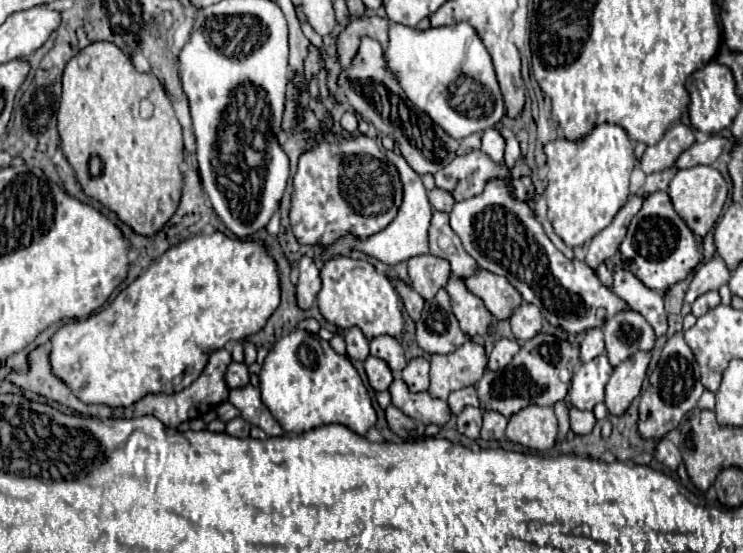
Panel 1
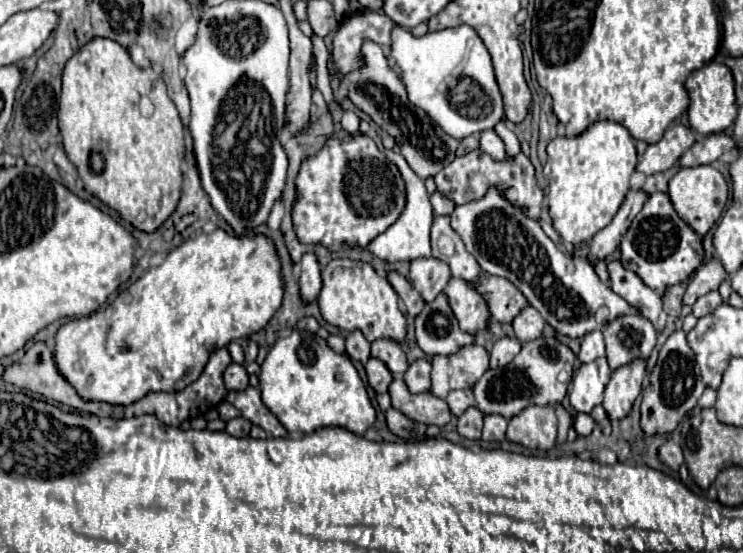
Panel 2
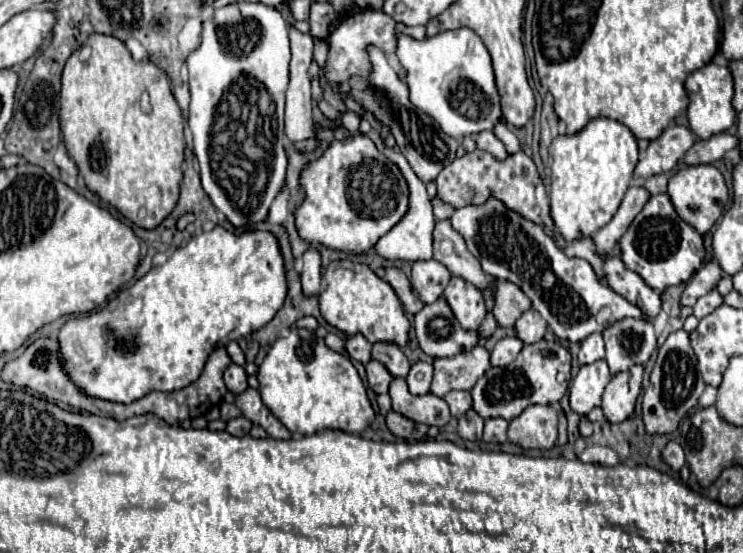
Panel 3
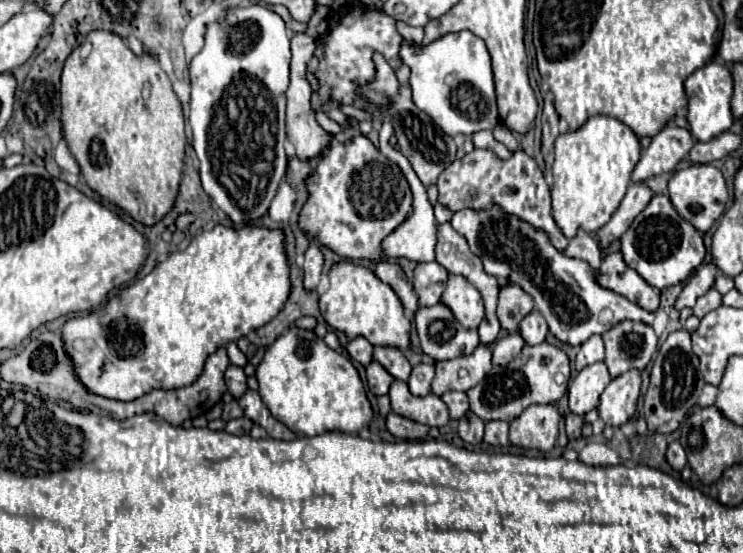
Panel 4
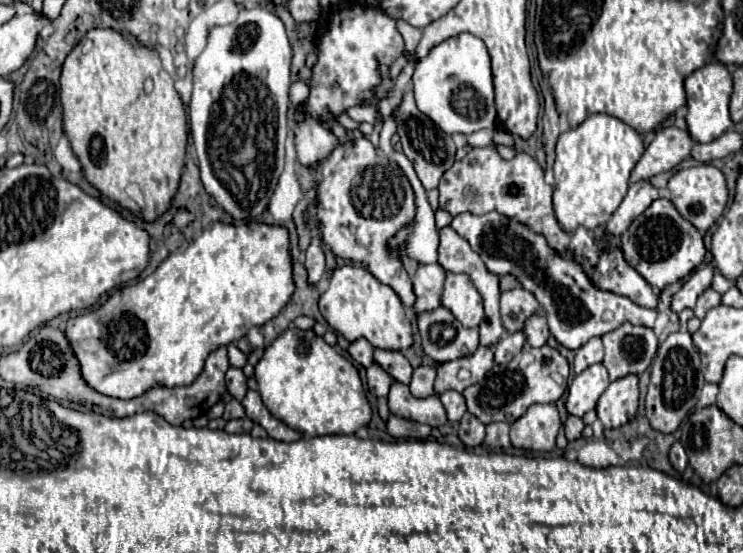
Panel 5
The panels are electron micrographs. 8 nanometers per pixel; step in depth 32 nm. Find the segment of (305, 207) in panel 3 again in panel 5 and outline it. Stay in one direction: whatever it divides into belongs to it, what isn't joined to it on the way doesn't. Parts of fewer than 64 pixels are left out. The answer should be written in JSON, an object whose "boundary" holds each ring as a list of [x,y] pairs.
{"boundary":[[[368,138],[338,144],[328,158],[320,162],[322,180],[316,186],[314,204],[308,206],[308,226],[316,226],[320,238],[330,250],[352,262],[362,262],[384,284],[388,284],[406,308],[414,308],[416,296],[412,282],[396,254],[390,254],[386,242],[404,224],[412,222],[416,212],[414,192],[400,166],[382,156]]]}

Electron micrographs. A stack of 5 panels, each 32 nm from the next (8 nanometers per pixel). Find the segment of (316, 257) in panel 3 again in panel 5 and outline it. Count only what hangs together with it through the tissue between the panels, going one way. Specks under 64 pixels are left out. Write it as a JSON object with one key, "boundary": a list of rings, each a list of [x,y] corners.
{"boundary":[[[314,234],[308,250],[306,250],[306,272],[308,272],[308,284],[316,286],[318,280],[324,274],[324,252],[322,252],[322,244],[320,244],[320,236]]]}

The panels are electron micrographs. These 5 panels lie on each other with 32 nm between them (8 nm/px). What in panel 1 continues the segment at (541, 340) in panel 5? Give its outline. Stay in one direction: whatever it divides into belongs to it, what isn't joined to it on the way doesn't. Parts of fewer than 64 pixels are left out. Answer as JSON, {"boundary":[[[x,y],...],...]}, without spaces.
{"boundary":[[[522,302],[510,316],[510,326],[512,326],[512,334],[516,340],[524,342],[530,340],[532,336],[536,336],[542,328],[542,312],[528,302]]]}

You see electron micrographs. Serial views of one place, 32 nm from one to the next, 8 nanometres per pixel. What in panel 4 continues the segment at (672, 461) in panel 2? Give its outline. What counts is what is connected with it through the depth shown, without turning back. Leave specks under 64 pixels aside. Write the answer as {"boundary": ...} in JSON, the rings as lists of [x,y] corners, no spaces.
{"boundary":[[[670,442],[668,450],[666,450],[666,462],[674,468],[674,470],[682,470],[686,466],[686,454],[684,448],[678,442]]]}

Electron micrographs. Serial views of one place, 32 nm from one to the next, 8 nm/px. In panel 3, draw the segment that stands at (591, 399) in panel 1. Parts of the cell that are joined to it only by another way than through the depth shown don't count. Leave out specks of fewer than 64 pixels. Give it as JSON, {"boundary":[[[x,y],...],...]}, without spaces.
{"boundary":[[[596,360],[592,364],[580,366],[578,374],[572,378],[570,388],[568,388],[568,396],[570,396],[570,408],[580,414],[586,416],[592,408],[600,406],[602,402],[602,392],[606,388],[606,384],[610,382],[610,370],[606,360]]]}

